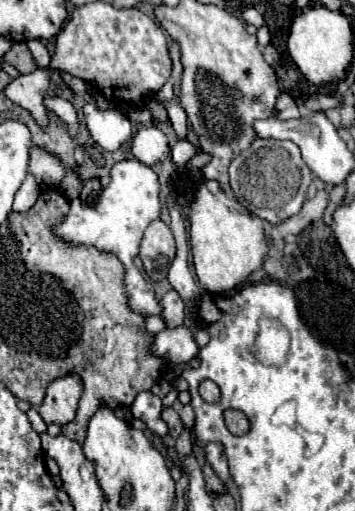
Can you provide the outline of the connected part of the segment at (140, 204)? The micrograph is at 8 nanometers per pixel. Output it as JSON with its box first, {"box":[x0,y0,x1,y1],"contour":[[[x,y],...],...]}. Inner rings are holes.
{"box":[52,160,162,316],"contour":[[[138,160],[118,162],[114,166],[114,172],[110,174],[110,184],[102,188],[100,194],[90,204],[82,202],[82,198],[70,200],[68,216],[64,216],[52,228],[52,234],[68,246],[86,246],[118,256],[118,260],[126,266],[126,278],[132,294],[132,308],[144,316],[162,312],[160,300],[156,298],[154,292],[154,284],[146,276],[142,276],[142,272],[134,266],[134,258],[138,256],[138,244],[142,240],[146,226],[152,220],[160,218],[162,212],[160,190],[156,186],[160,186],[158,176],[146,164],[140,164]]]}

